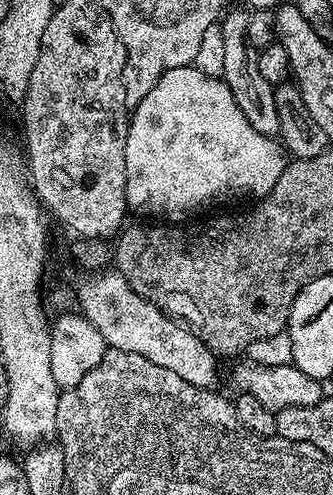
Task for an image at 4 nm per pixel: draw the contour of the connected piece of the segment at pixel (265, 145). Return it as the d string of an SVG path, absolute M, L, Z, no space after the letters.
M193 65L175 67L167 71L157 80L155 87L147 91L147 95L132 110L129 118L129 134L127 135L127 191L125 198L129 204L129 209L138 209L141 213L154 213L157 219L181 219L184 213L189 213L192 209L197 209L200 205L205 205L208 201L213 201L216 197L253 197L249 199L260 199L265 197L275 187L279 175L283 175L287 164L287 153L284 148L274 138L263 135L247 123L247 115L239 111L239 103L235 103L235 95L225 86L224 80L212 72L197 69Z

